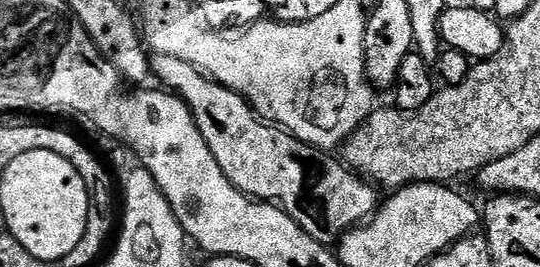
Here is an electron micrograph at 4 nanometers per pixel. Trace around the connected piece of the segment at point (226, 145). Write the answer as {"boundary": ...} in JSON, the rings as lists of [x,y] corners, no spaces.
{"boundary":[[[153,53],[151,69],[152,65],[154,75],[161,80],[160,88],[178,97],[188,107],[197,124],[197,130],[211,147],[215,163],[239,192],[258,201],[277,204],[287,215],[291,215],[291,219],[295,219],[295,223],[299,223],[299,227],[303,227],[303,231],[307,231],[307,235],[311,235],[311,239],[330,247],[336,246],[341,236],[354,225],[368,221],[377,212],[378,190],[370,182],[358,177],[338,158],[337,162],[328,152],[315,149],[298,137],[292,137],[285,130],[262,121],[239,94],[215,83],[209,77],[204,77],[195,67],[191,67],[191,63],[183,63],[183,59],[171,59],[171,55]]]}

